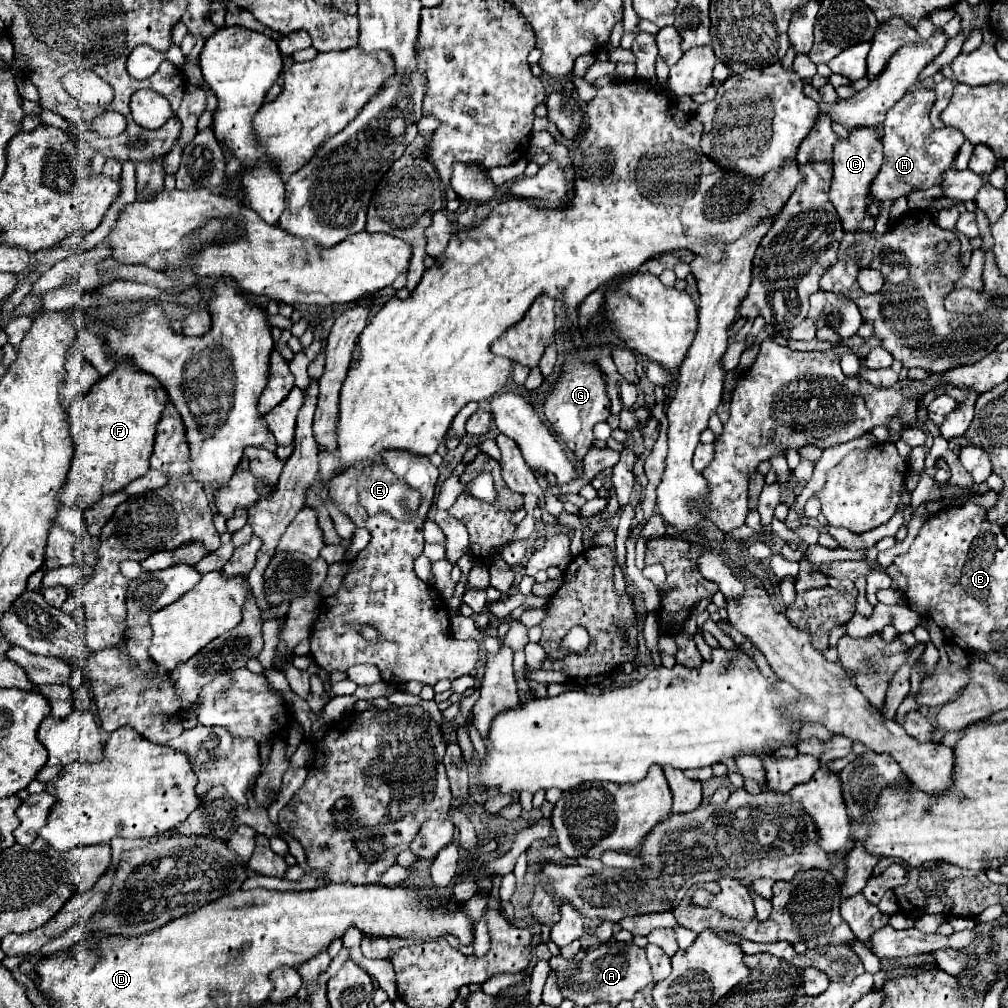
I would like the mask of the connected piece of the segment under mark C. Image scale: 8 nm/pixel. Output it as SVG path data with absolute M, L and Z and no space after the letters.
M860 127L850 131L850 137L838 139L834 147L834 177L830 187L830 203L836 207L844 231L846 233L872 233L874 231L874 217L866 213L870 205L870 185L874 177L878 175L878 169L882 167L884 155L882 155L882 143L876 139L876 129Z

